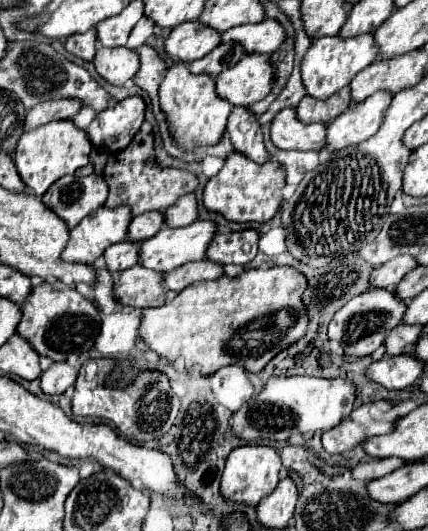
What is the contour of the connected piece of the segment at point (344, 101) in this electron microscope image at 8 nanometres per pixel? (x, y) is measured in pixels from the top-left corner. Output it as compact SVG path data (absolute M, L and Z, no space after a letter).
M344 87L342 91L330 95L324 101L306 95L300 101L300 105L296 107L296 111L298 111L298 119L302 123L316 123L316 121L330 123L340 113L344 113L348 107L350 107L350 87Z

